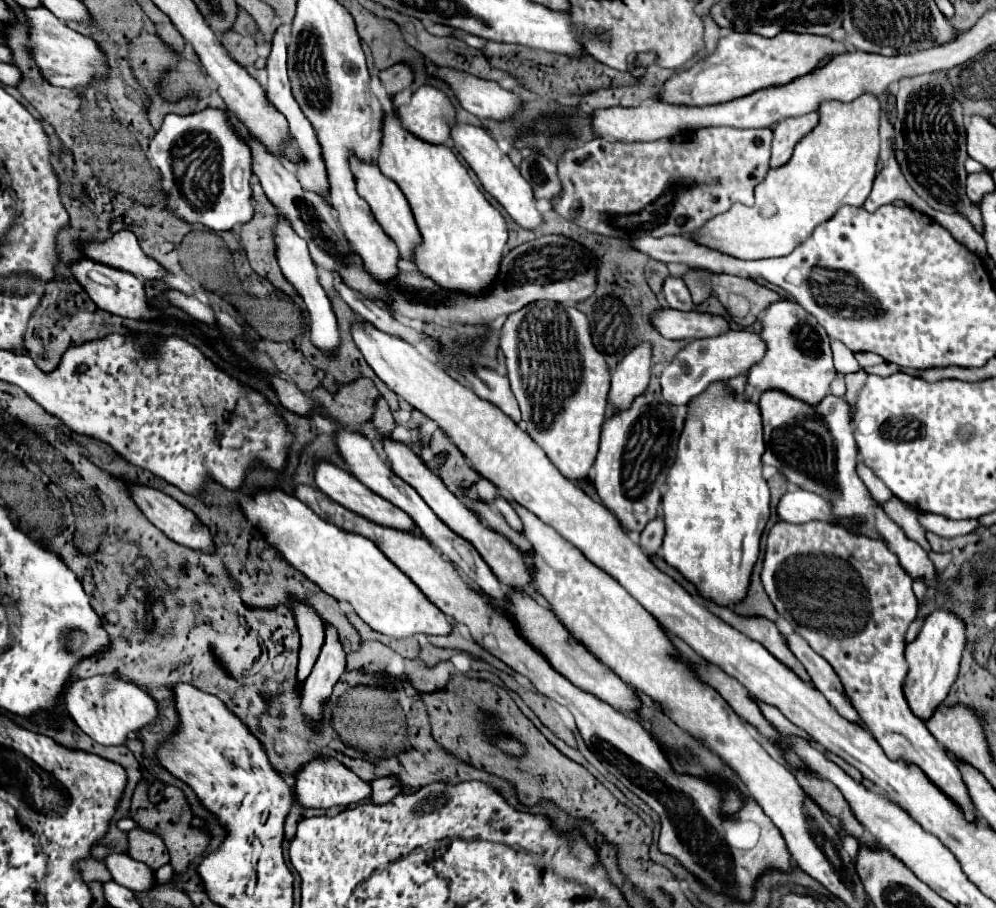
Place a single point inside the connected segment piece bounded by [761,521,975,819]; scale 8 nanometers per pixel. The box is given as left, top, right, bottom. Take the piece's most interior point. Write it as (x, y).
(847, 595)

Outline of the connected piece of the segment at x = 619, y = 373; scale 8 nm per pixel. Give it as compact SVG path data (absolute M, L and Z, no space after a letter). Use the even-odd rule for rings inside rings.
M639 343L627 355L621 357L617 367L611 371L611 391L609 401L611 409L627 409L631 401L643 393L651 379L653 367L653 347L651 343Z

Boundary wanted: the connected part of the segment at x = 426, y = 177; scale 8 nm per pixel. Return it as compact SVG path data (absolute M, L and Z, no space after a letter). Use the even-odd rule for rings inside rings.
M385 111L377 167L399 185L411 205L423 237L423 243L415 251L419 271L443 285L443 289L463 289L467 293L487 291L487 285L495 279L499 269L507 241L507 223L503 215L489 205L455 153L445 145L431 145L415 137L401 125L395 111Z

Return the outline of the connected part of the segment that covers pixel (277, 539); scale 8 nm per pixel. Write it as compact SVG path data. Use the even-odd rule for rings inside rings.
M259 491L253 497L241 499L241 509L295 569L315 581L337 601L347 601L371 629L395 639L453 633L455 621L423 597L419 587L415 587L415 583L401 573L401 569L395 567L369 539L337 529L315 515L297 497L283 491Z

